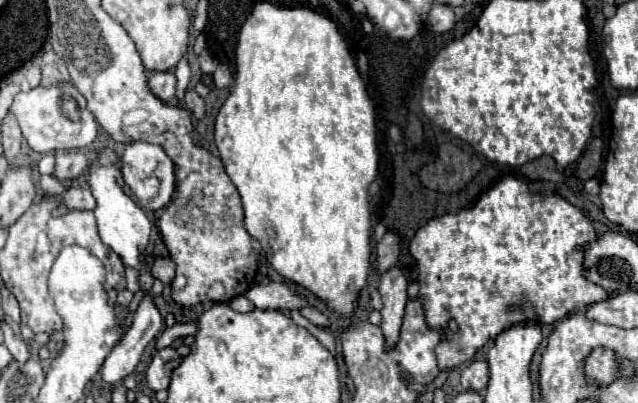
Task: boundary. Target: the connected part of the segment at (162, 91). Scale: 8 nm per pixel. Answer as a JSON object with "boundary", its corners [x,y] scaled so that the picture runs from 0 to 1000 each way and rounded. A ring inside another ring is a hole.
{"boundary":[[[246,176],[234,191],[234,221],[255,251],[268,251],[274,241],[277,191],[271,176]]]}

